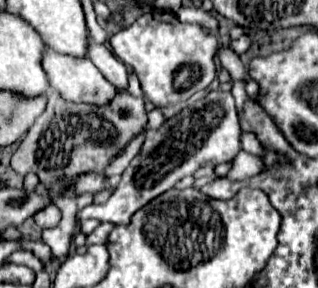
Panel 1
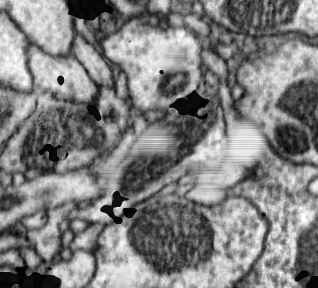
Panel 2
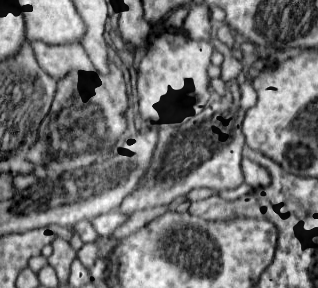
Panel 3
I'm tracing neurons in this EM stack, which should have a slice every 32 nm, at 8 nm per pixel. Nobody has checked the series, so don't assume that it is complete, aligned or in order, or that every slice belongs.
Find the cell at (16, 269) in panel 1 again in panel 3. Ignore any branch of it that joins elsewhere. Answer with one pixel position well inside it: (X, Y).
(27, 282)

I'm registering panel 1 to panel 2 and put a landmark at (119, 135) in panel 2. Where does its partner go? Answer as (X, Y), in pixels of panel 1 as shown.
(131, 132)

